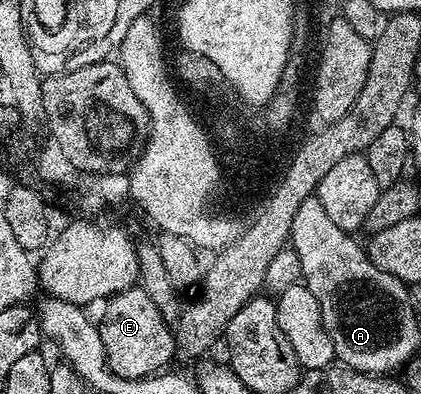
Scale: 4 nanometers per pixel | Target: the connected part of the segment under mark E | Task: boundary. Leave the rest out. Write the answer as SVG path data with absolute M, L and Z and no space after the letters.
M139 289L122 290L120 294L106 299L102 307L104 308L103 322L98 323L101 341L105 346L105 356L108 358L108 366L117 376L125 378L148 378L166 371L172 365L175 357L177 338L171 335L172 327L167 327L167 318L159 311L158 304L145 291Z

